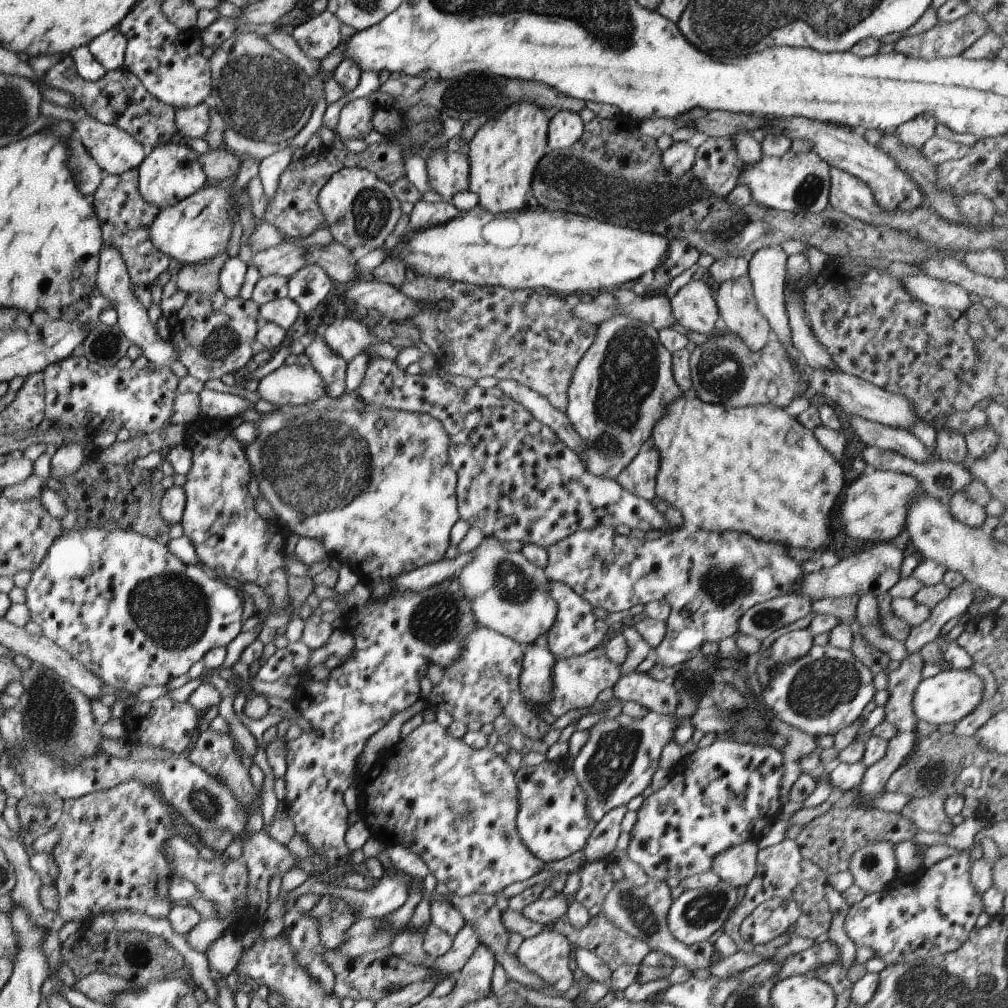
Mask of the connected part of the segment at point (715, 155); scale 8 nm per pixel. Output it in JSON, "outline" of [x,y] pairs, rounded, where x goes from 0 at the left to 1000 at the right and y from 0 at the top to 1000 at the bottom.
{"outline":[[[703,136],[690,148],[687,165],[684,171],[689,179],[693,179],[699,184],[701,190],[705,190],[707,196],[718,197],[729,184],[731,184],[731,175],[735,169],[736,162],[731,157],[731,151],[727,145],[725,136]]]}

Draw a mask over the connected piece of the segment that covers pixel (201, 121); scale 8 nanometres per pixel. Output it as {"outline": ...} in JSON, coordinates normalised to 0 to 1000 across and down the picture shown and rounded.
{"outline":[[[205,100],[197,101],[195,105],[173,108],[174,127],[177,137],[185,140],[189,137],[200,137],[207,125],[208,104]]]}

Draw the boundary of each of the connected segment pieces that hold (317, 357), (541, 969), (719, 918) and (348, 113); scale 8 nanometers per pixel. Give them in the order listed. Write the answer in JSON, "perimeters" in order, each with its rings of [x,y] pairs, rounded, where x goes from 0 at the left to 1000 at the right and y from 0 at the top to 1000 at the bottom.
{"perimeters":[[[[318,332],[311,333],[300,349],[305,353],[307,362],[318,373],[322,381],[322,393],[337,394],[342,385],[342,357],[322,343]]],[[[540,921],[535,927],[519,932],[511,947],[515,956],[535,968],[541,978],[562,983],[568,970],[564,962],[565,939],[561,929]]],[[[715,873],[707,880],[682,883],[667,893],[664,898],[662,923],[670,933],[681,938],[690,938],[707,932],[712,926],[715,926],[717,916],[723,911],[730,895],[731,882]]],[[[356,96],[338,105],[334,125],[329,131],[336,137],[359,138],[368,127],[368,117],[374,105],[368,103],[364,96]]]]}

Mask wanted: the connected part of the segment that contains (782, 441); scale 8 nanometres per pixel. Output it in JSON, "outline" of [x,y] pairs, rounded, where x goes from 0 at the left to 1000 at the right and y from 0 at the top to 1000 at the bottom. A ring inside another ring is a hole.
{"outline":[[[678,391],[668,397],[666,401],[660,403],[658,413],[652,417],[652,421],[648,423],[647,433],[644,438],[648,440],[648,444],[654,450],[654,464],[650,475],[649,492],[660,496],[666,504],[670,504],[678,515],[677,523],[689,524],[693,526],[719,528],[728,527],[739,529],[746,532],[749,536],[755,538],[768,538],[776,540],[781,544],[795,544],[808,549],[814,549],[827,539],[826,528],[822,524],[820,512],[824,512],[822,506],[826,504],[826,500],[832,494],[834,485],[836,484],[836,470],[834,470],[834,462],[822,448],[809,437],[806,427],[801,426],[781,412],[776,405],[767,403],[767,401],[745,402],[741,404],[720,405],[715,401],[703,401],[695,399],[695,397],[686,395],[682,397]]]}

